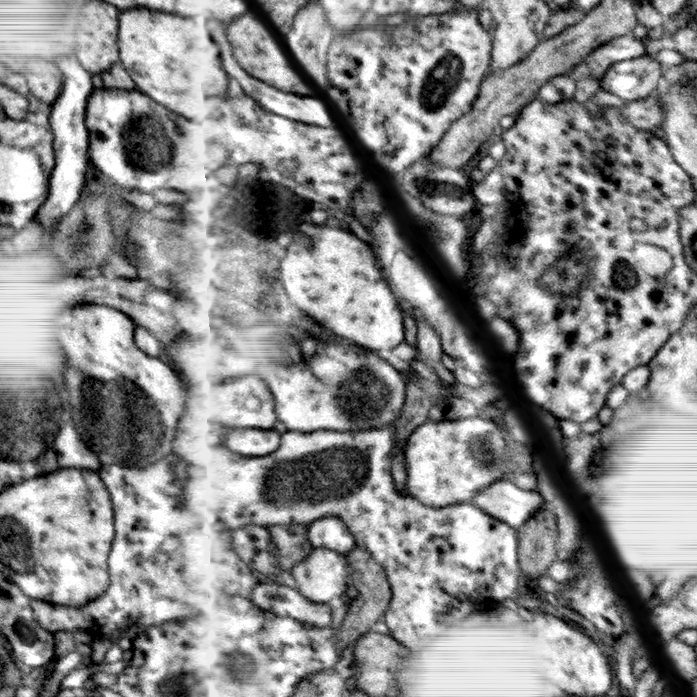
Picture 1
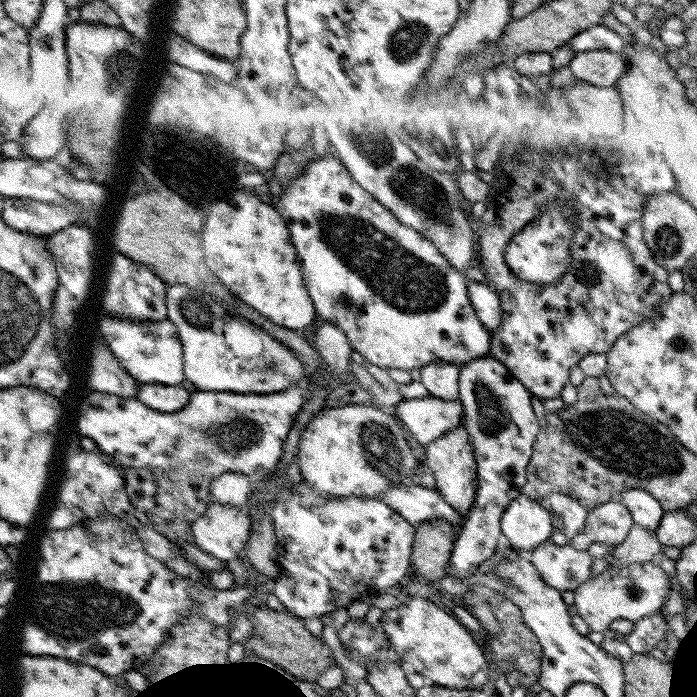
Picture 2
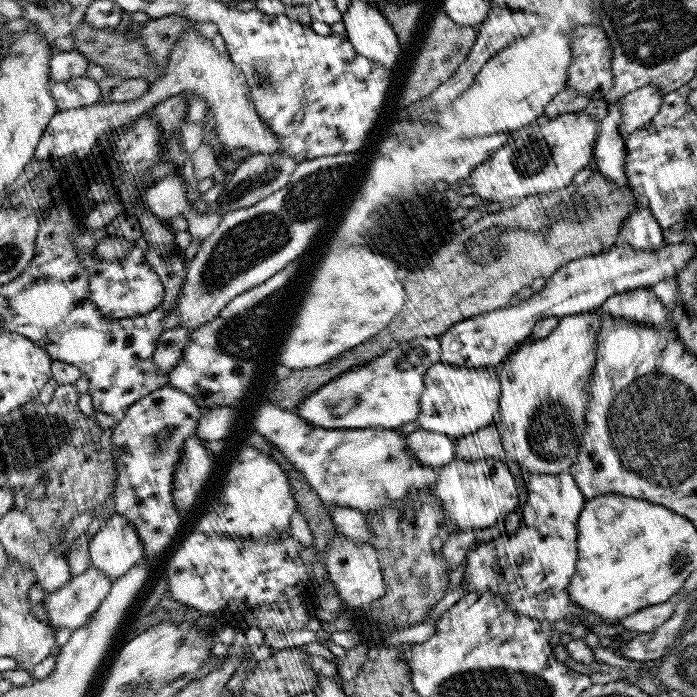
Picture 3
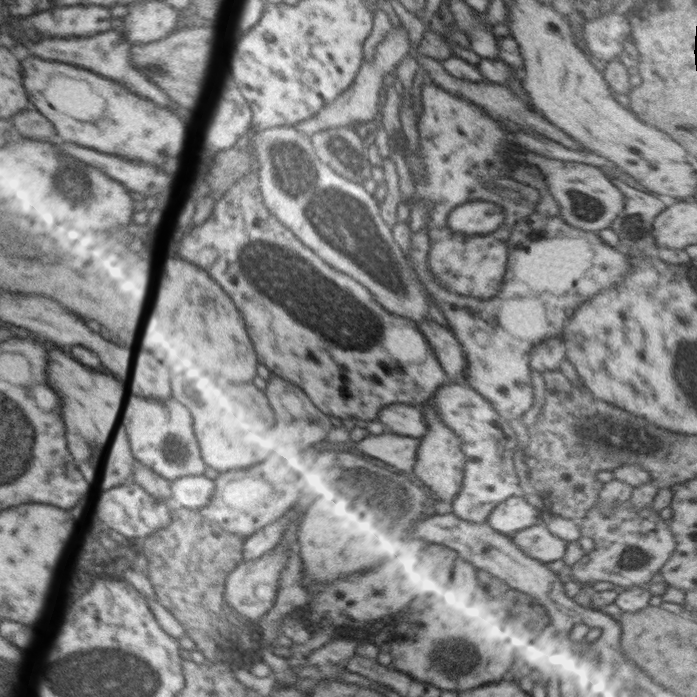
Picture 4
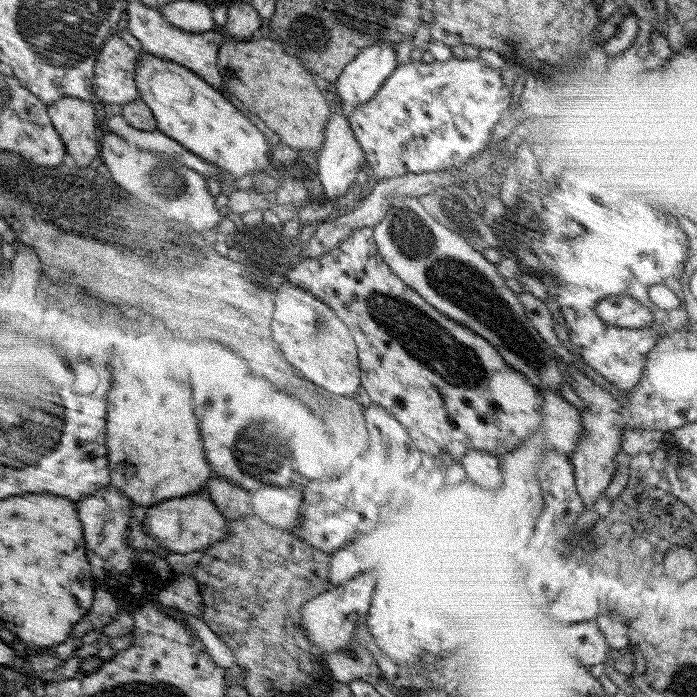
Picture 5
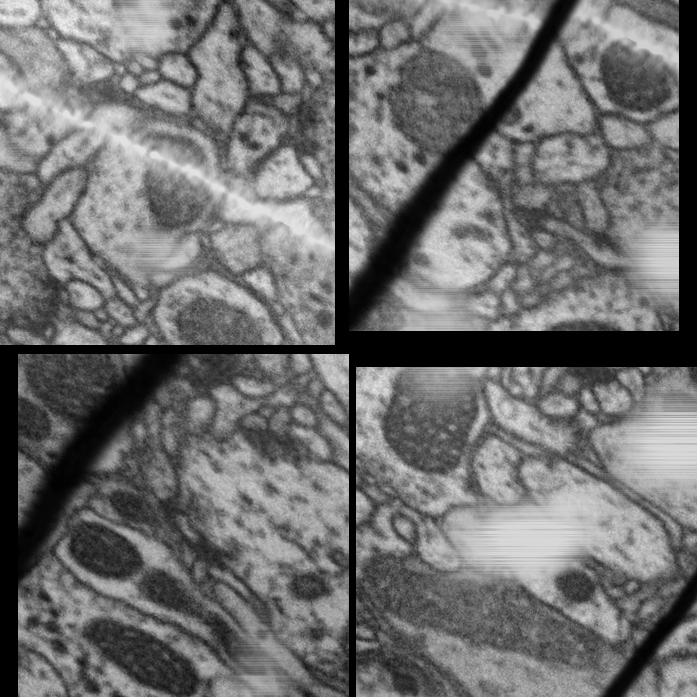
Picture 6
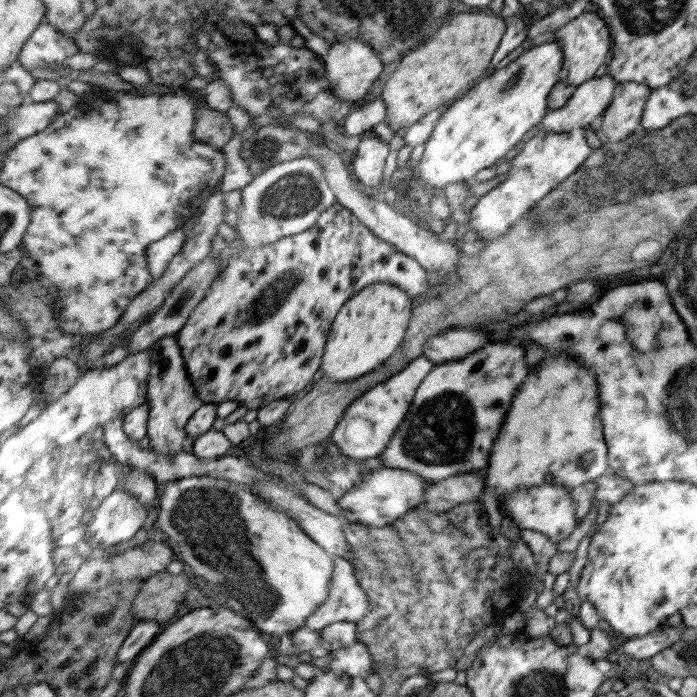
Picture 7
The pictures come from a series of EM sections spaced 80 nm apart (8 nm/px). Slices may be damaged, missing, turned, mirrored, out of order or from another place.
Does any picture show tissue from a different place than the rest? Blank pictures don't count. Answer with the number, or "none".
none

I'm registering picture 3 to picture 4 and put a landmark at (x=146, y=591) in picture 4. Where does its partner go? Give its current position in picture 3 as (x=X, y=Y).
(x=458, y=595)

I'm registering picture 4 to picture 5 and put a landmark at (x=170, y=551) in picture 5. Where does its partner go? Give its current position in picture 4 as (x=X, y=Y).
(x=112, y=534)

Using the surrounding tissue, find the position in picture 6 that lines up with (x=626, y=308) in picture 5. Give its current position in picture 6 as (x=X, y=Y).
(x=309, y=580)

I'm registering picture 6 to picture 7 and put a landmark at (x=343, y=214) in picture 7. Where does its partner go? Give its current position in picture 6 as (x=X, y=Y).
(x=42, y=570)

